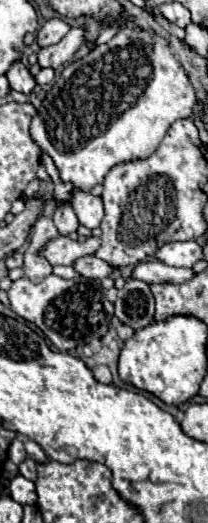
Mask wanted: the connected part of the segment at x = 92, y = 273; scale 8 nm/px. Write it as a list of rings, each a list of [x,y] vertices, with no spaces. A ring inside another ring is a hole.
[[[82,256],[82,260],[74,262],[74,268],[78,274],[82,274],[84,278],[108,278],[114,274],[114,266],[96,258],[96,256]]]

